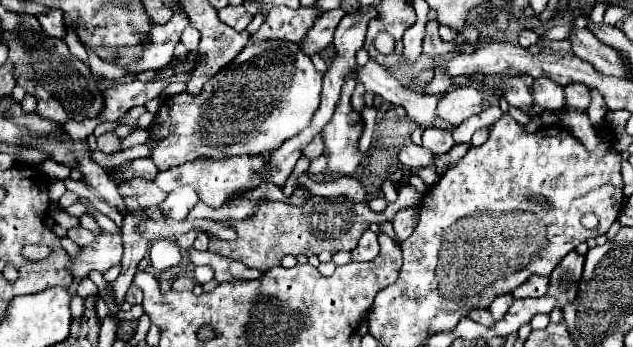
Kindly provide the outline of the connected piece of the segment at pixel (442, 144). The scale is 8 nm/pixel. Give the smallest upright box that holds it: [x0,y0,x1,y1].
[422,129,454,155]

